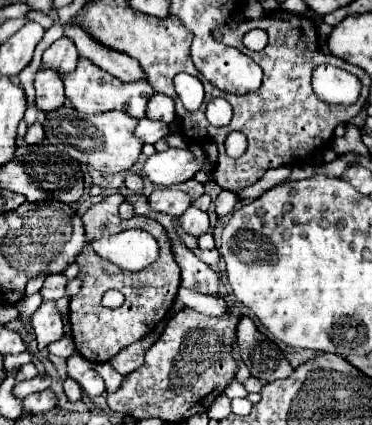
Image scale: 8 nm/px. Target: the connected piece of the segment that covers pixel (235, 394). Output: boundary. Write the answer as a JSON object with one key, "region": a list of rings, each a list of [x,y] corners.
{"region":[[[235,378],[231,381],[231,383],[226,387],[223,394],[225,394],[228,398],[246,398],[248,392],[245,390],[242,384],[240,384]]]}

